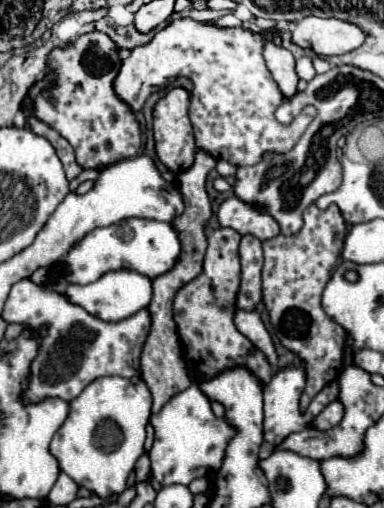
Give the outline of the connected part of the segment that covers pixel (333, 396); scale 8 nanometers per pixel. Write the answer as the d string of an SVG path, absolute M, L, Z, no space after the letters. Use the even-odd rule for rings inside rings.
M292 367L292 369L282 369L278 371L272 381L264 387L264 443L260 447L260 459L266 459L270 457L278 445L290 435L290 433L296 433L296 431L302 431L306 427L310 427L312 419L332 401L338 399L338 383L332 381L330 385L326 385L326 389L320 391L320 395L316 395L306 413L300 411L300 395L302 395L302 389L304 389L304 383L306 383L306 373L304 373L304 367Z

